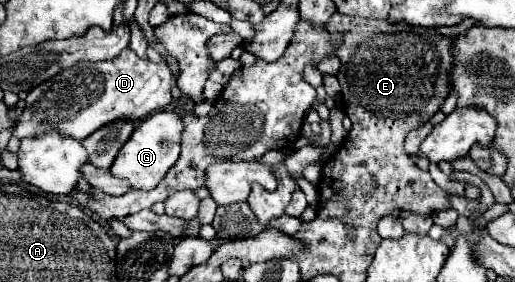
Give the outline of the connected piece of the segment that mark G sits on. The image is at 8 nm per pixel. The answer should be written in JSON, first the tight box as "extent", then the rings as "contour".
{"extent":[111,111,183,189],"contour":[[[155,111],[135,127],[133,135],[129,137],[129,141],[123,145],[117,159],[113,161],[111,173],[121,179],[127,179],[133,189],[153,189],[179,159],[181,131],[183,131],[183,123],[177,113]]]}

